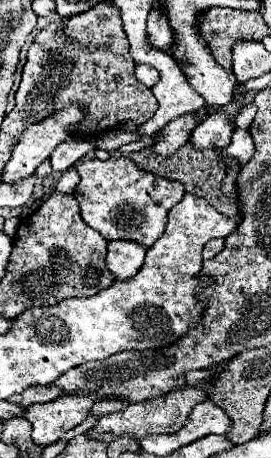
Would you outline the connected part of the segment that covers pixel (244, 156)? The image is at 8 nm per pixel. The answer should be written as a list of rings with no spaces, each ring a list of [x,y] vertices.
[[[235,128],[231,144],[227,144],[223,150],[217,150],[217,152],[219,152],[219,158],[217,158],[219,162],[225,162],[227,158],[233,158],[237,162],[237,166],[245,166],[253,158],[255,144],[253,144],[253,138],[247,130]]]

